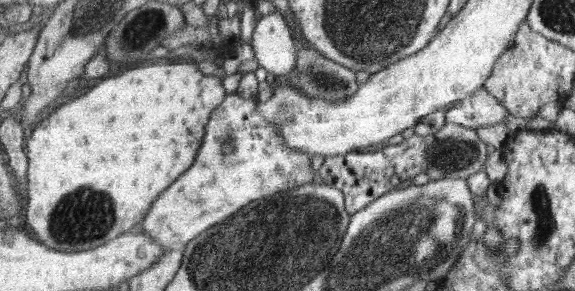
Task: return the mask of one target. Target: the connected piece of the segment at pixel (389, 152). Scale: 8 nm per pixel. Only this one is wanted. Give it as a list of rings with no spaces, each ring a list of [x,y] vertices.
[[[447,123],[438,133],[430,136],[414,136],[404,139],[399,145],[386,145],[379,151],[352,151],[347,155],[327,156],[323,158],[323,163],[318,169],[320,182],[340,189],[344,194],[344,208],[348,210],[348,215],[352,216],[366,208],[375,199],[379,198],[394,186],[402,184],[403,179],[412,179],[422,172],[429,176],[429,181],[440,180],[440,178],[464,178],[467,179],[473,174],[479,173],[486,166],[488,158],[488,144],[484,139],[478,138],[476,130],[471,127]]]

